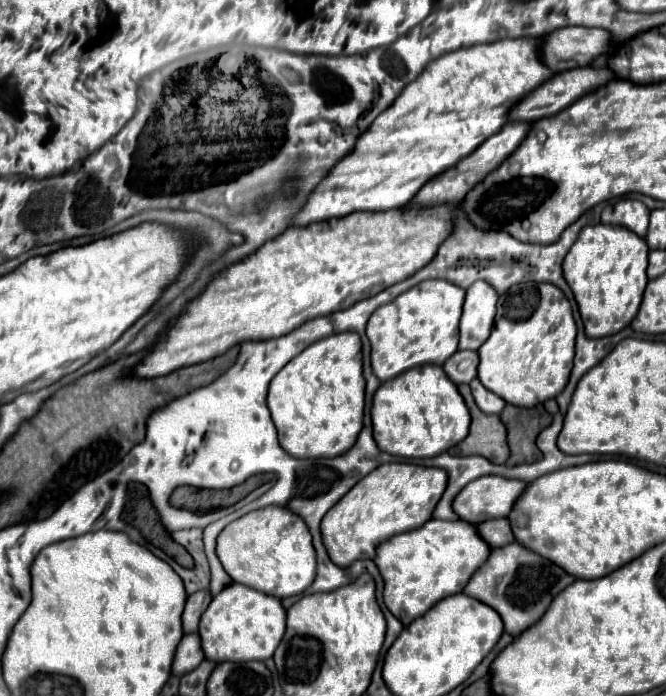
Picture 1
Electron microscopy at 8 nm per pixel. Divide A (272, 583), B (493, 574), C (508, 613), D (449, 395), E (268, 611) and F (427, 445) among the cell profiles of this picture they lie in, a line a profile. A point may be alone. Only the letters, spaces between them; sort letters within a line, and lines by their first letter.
A
B C
D F
E

